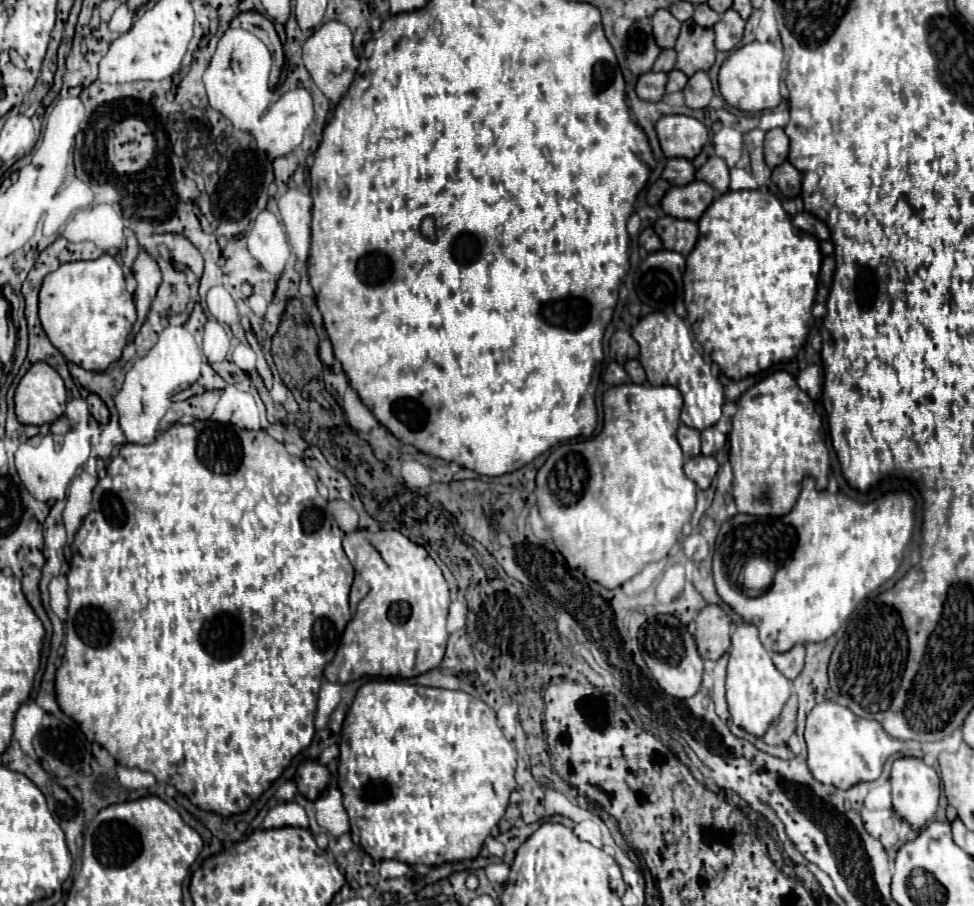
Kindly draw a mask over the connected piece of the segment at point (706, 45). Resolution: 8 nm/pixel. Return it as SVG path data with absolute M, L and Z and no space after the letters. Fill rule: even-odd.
M685 21L681 35L675 45L677 63L675 69L691 77L695 71L707 71L715 63L715 45L713 29L695 25L695 21Z

